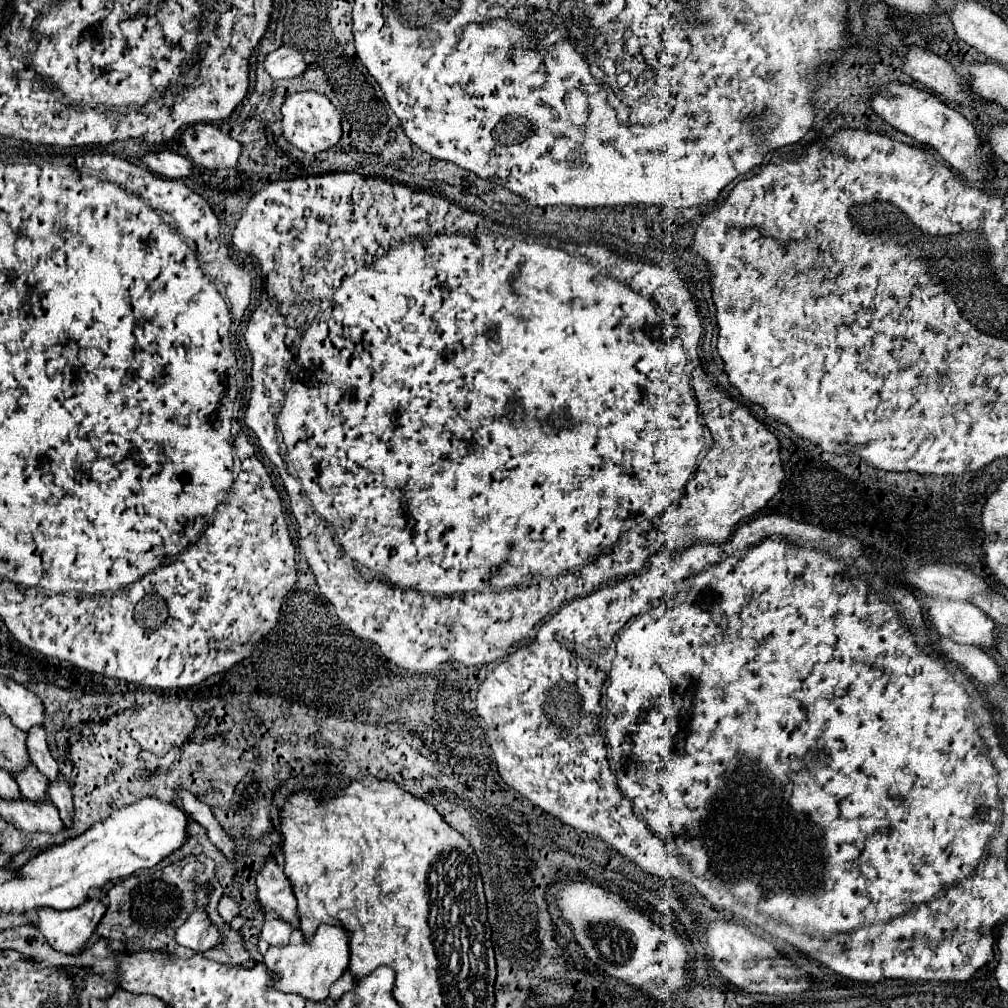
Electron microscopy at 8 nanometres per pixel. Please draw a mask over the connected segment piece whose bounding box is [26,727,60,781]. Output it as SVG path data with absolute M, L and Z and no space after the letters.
M32 727L32 731L28 731L26 745L30 749L32 763L48 777L48 781L56 781L60 775L60 769L58 769L58 763L50 755L50 749L46 743L46 731L40 727Z

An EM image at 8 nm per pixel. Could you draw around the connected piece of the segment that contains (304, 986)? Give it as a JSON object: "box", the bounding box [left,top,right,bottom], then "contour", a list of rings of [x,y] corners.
{"box":[264,925,350,1001],"contour":[[[320,925],[314,939],[304,941],[302,945],[286,945],[286,947],[270,947],[264,953],[264,965],[270,971],[272,987],[280,993],[296,993],[306,1001],[326,1001],[330,985],[346,971],[350,959],[348,935],[342,929],[332,925]]]}

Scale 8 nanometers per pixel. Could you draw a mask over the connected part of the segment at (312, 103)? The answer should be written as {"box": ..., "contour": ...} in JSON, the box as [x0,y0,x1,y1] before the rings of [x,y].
{"box":[282,91,342,153],"contour":[[[316,91],[292,93],[282,103],[282,133],[294,147],[298,147],[304,153],[326,151],[340,141],[340,135],[342,135],[340,113],[322,93],[316,93]]]}

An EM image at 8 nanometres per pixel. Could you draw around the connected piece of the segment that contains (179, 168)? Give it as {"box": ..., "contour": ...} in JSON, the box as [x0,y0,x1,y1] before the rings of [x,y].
{"box":[144,151,190,179],"contour":[[[150,151],[144,155],[144,165],[166,179],[182,179],[190,173],[190,163],[174,151]]]}

